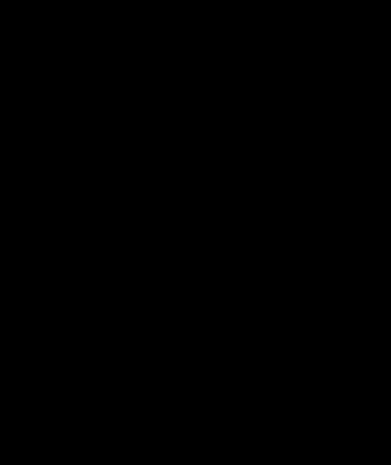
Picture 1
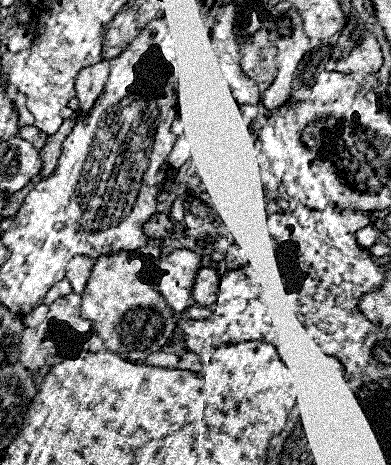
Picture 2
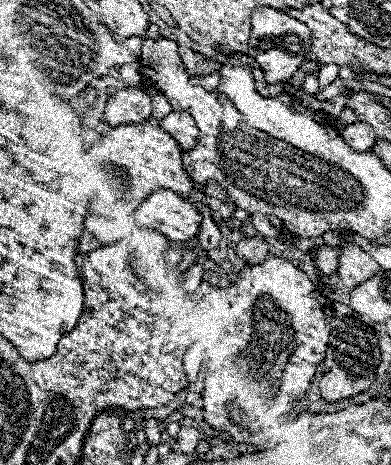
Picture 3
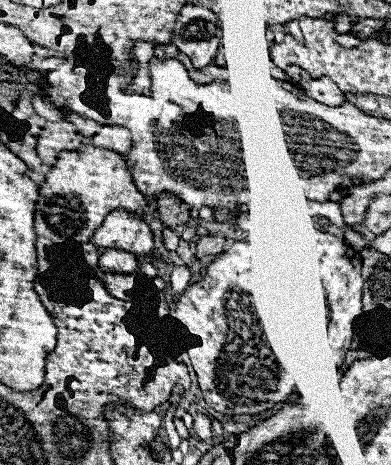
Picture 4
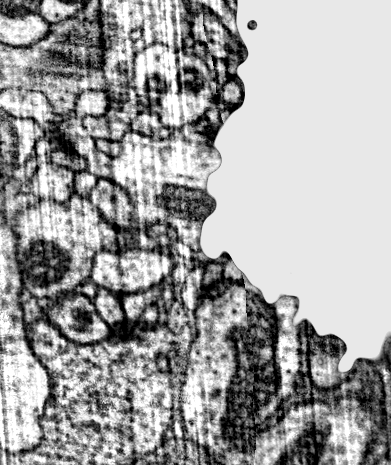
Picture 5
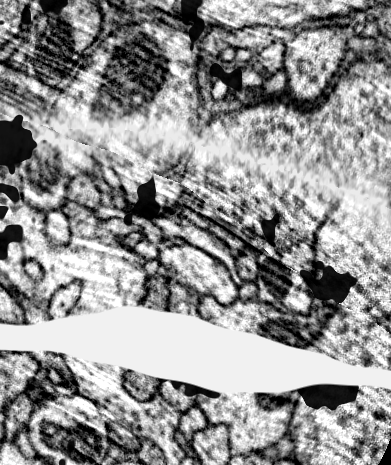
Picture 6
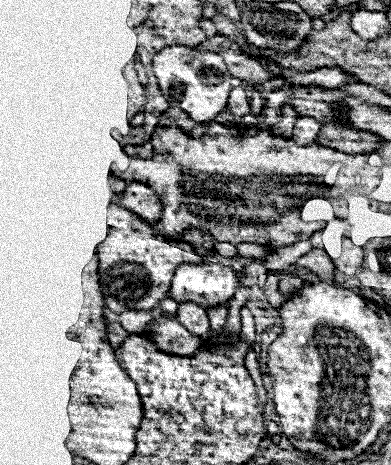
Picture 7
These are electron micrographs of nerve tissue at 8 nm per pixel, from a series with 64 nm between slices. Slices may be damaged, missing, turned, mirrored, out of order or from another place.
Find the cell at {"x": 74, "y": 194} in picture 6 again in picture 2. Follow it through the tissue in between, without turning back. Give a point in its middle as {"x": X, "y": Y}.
{"x": 258, "y": 57}

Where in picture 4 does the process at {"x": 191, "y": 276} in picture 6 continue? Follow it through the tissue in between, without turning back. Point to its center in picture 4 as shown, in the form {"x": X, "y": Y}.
{"x": 120, "y": 229}

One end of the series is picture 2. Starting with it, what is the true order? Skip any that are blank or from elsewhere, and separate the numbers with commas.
2, 4, 3, 7, 5, 6

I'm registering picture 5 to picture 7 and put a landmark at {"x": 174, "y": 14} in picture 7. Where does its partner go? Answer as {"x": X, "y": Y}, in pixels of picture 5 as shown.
{"x": 161, "y": 13}

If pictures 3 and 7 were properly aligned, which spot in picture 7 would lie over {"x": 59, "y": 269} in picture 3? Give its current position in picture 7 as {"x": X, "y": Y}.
{"x": 105, "y": 371}

